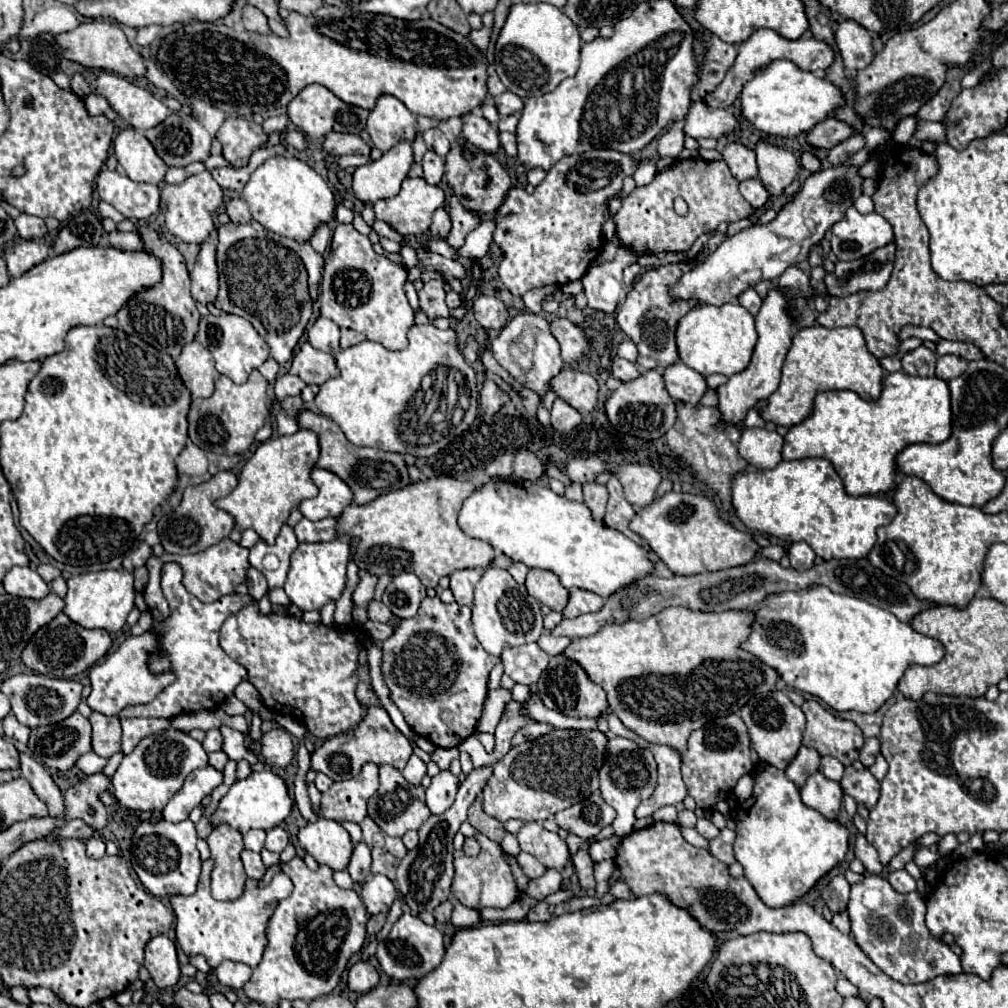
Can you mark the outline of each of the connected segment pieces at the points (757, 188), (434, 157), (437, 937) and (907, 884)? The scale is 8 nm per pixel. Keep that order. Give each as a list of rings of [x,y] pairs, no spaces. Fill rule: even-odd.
[[[747,179],[739,183],[739,191],[741,195],[749,201],[749,205],[753,207],[755,213],[761,213],[761,209],[765,207],[765,203],[769,201],[769,193],[765,191],[763,183],[759,179]]]
[[[429,149],[423,157],[423,173],[429,185],[439,185],[445,175],[445,159]]]
[[[403,915],[401,919],[397,919],[389,937],[379,941],[377,953],[375,953],[375,957],[381,965],[381,969],[387,973],[387,977],[391,977],[395,981],[405,981],[405,983],[415,983],[421,977],[425,977],[427,973],[431,973],[443,961],[443,955],[445,955],[443,935],[435,927],[425,925],[421,919],[417,919],[413,915]]]
[[[899,869],[899,871],[889,873],[889,883],[893,885],[895,891],[901,891],[901,893],[911,893],[917,887],[915,879],[905,869]]]

